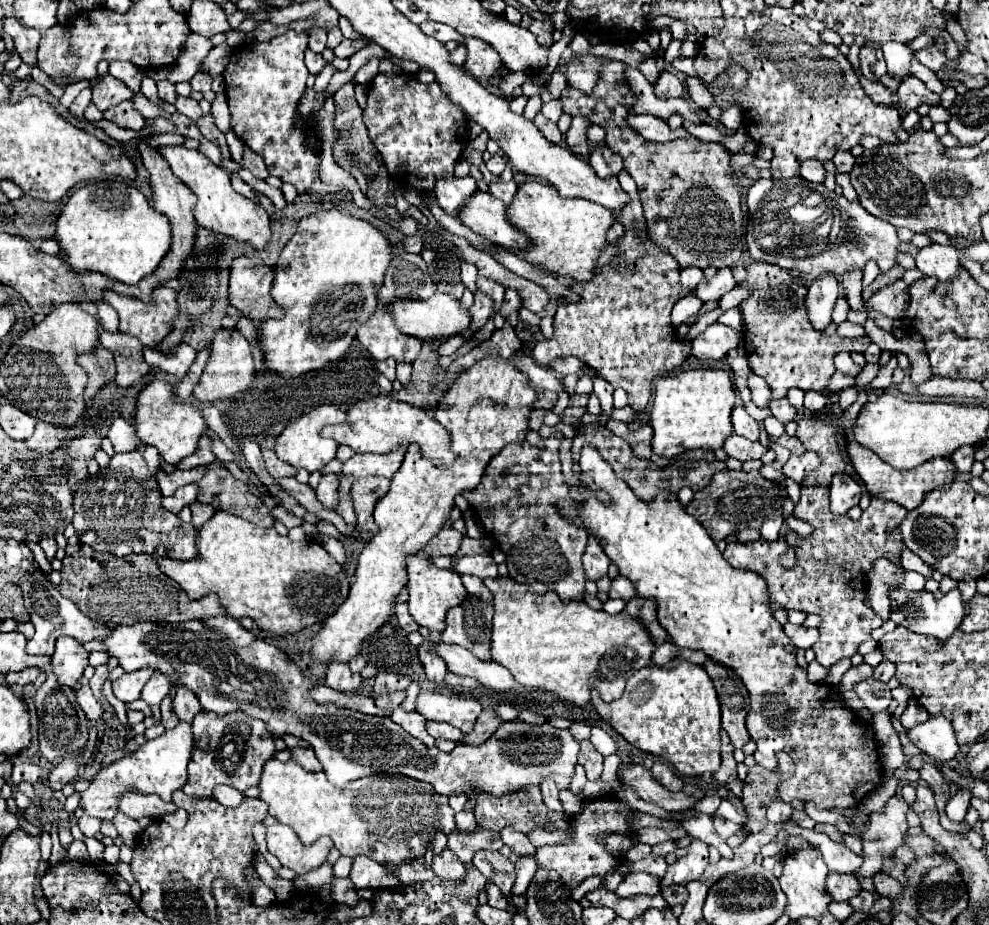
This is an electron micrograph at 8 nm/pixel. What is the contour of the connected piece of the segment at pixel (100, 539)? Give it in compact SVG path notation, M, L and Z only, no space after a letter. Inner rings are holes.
M141 452L115 454L97 474L89 474L73 496L73 526L83 544L115 556L149 554L155 560L197 558L195 528L161 506L161 490Z

